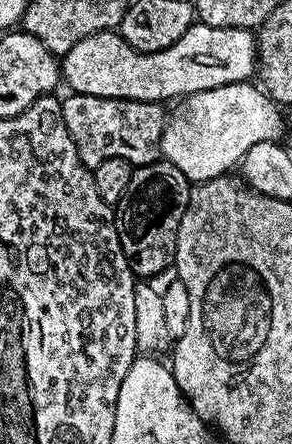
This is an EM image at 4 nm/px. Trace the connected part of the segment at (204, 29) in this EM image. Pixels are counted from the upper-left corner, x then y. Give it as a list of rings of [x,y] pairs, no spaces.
[[[195,23],[172,47],[155,53],[136,51],[118,31],[94,33],[80,39],[61,58],[60,77],[75,93],[167,103],[224,84],[249,82],[255,76],[257,64],[258,46],[251,30]]]

